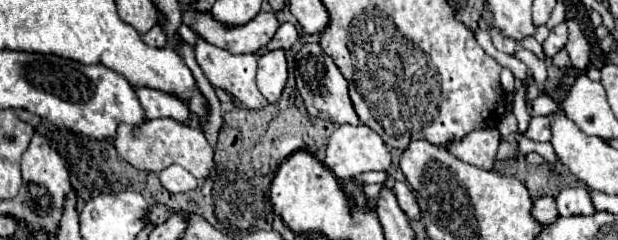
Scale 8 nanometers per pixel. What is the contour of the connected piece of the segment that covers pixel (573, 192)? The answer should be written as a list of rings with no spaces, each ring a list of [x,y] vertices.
[[[572,187],[572,189],[562,189],[560,195],[556,197],[558,211],[562,217],[572,217],[572,215],[594,215],[596,209],[590,201],[588,189],[586,187]]]

